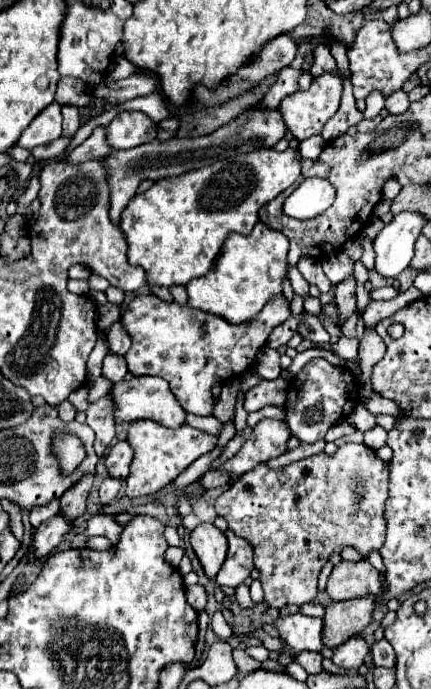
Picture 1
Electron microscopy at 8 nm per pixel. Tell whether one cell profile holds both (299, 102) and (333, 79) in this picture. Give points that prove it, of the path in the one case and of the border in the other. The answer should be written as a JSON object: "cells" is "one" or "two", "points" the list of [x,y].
{"cells":"one","points":[[306,99]]}

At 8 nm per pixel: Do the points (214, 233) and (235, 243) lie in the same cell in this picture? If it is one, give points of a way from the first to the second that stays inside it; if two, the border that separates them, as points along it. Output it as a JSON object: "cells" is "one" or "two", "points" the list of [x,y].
{"cells":"two","points":[[185,286],[191,279],[202,277],[211,270],[213,263],[219,256],[225,239],[232,232],[248,235],[258,221]]}

